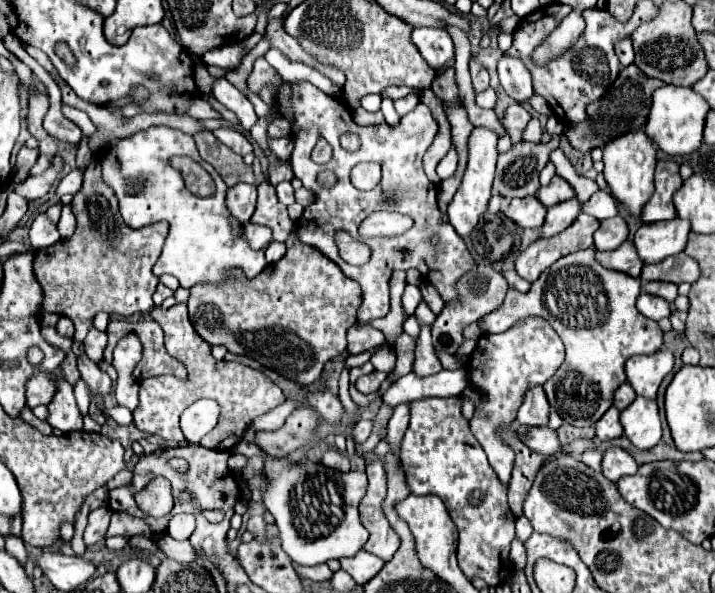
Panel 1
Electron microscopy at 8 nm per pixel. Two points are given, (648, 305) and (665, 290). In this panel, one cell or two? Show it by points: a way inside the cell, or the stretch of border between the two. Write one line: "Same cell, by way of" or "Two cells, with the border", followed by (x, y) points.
Two cells, with the border (641, 291), (647, 292), (648, 294), (654, 296), (659, 296), (660, 298), (667, 300), (672, 306)

